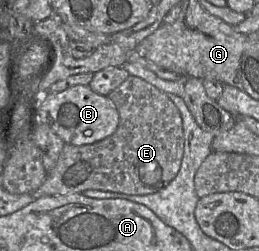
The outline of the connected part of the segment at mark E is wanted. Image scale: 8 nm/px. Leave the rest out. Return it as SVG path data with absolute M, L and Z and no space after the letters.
M130 76L107 98L119 114L115 133L93 144L65 144L59 159L34 199L100 190L126 195L153 194L178 174L184 153L181 114L168 95L141 78Z

